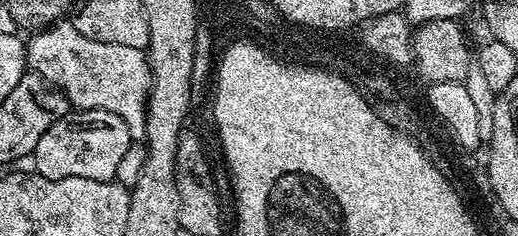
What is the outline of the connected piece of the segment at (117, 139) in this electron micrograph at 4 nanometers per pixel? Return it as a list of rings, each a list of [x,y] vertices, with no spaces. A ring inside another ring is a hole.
[[[99,108],[71,110],[64,118],[48,126],[48,130],[44,130],[44,138],[36,142],[32,168],[39,176],[53,180],[59,180],[61,176],[114,180],[114,164],[120,166],[120,161],[131,155],[130,147],[130,131],[124,118]]]

